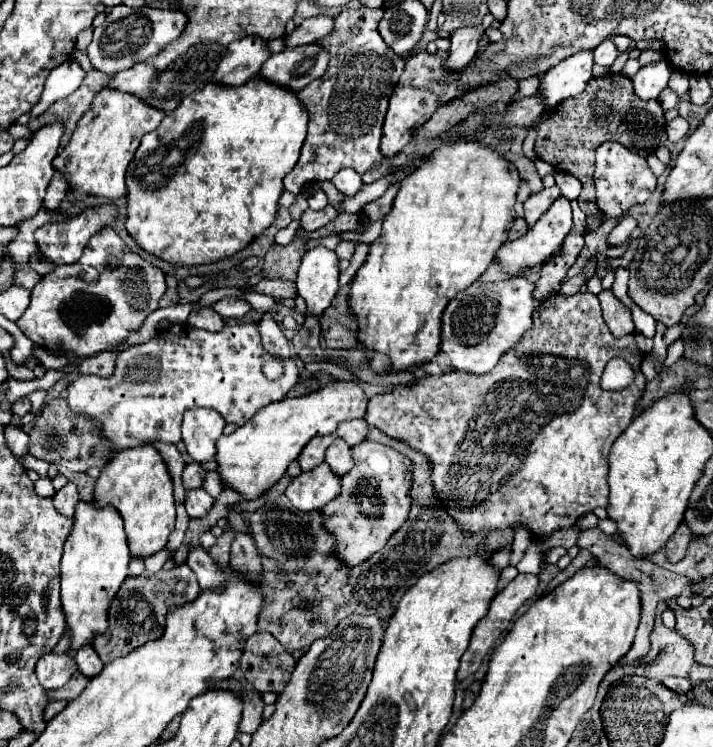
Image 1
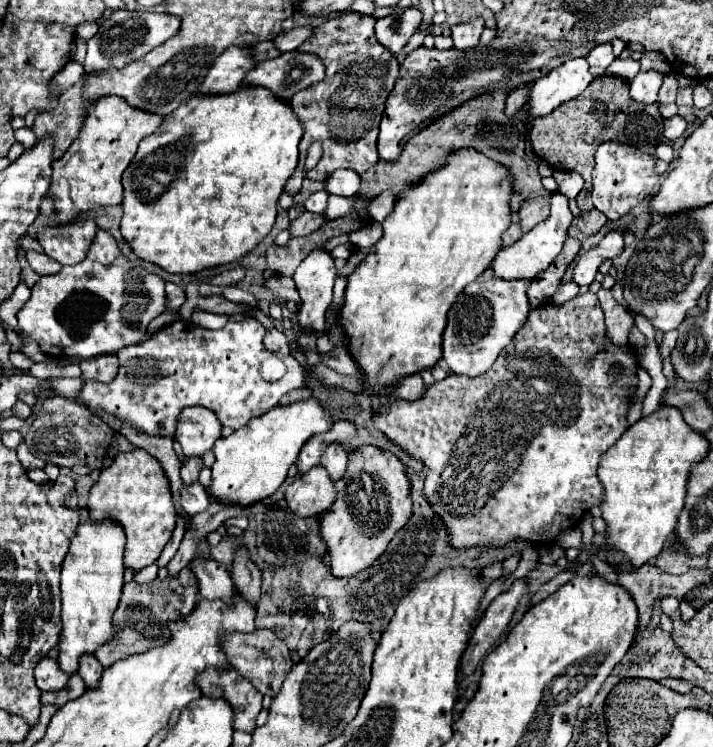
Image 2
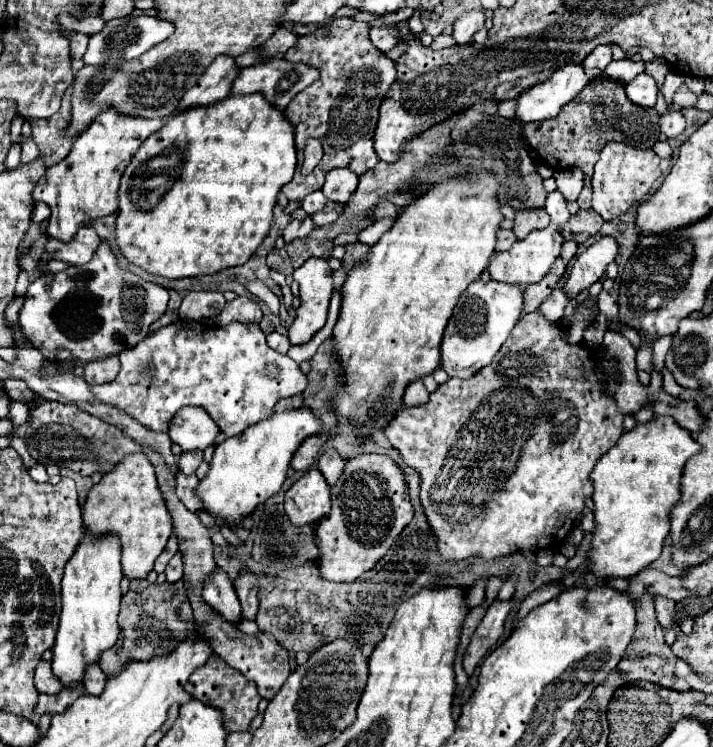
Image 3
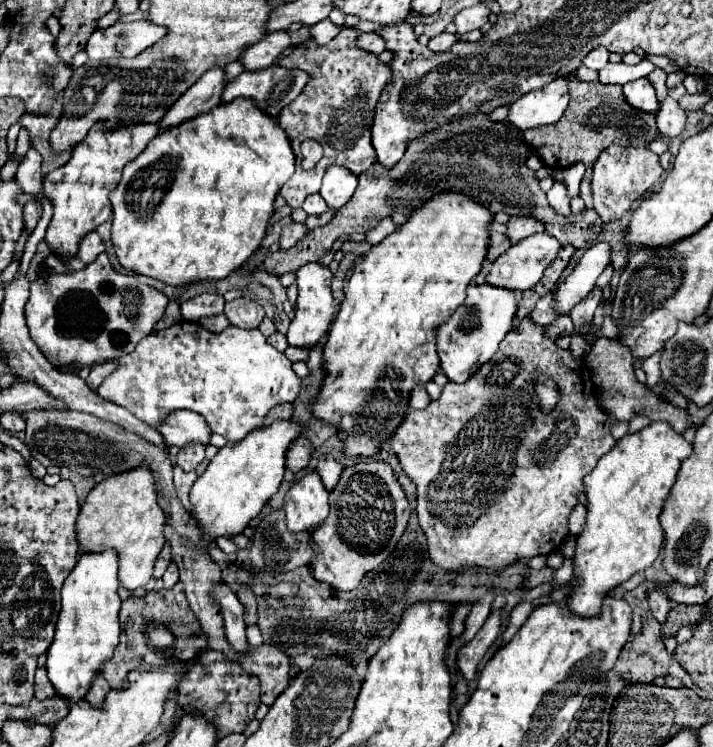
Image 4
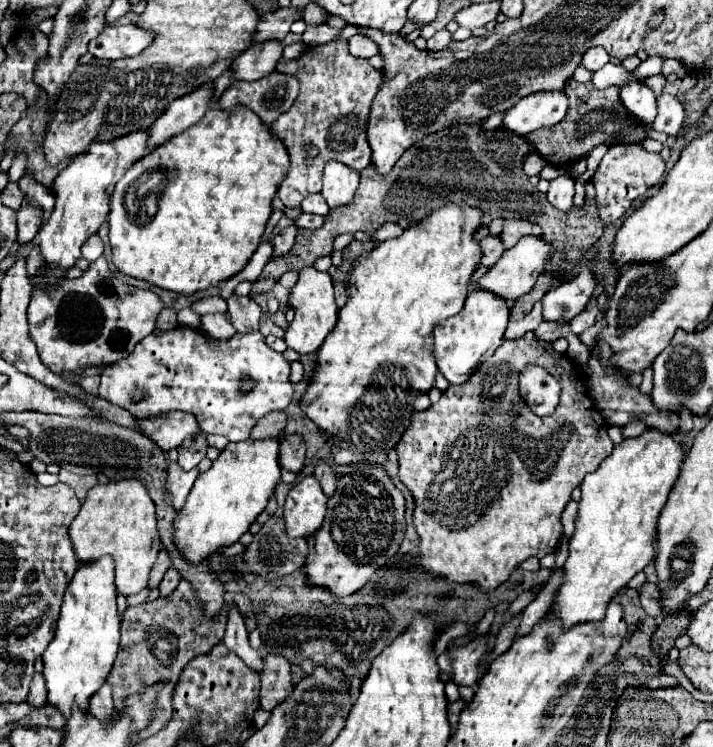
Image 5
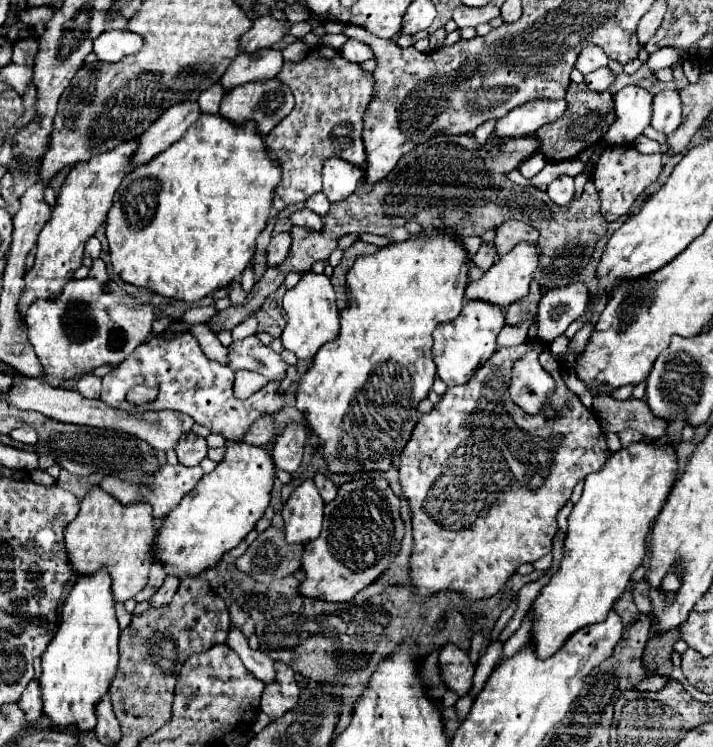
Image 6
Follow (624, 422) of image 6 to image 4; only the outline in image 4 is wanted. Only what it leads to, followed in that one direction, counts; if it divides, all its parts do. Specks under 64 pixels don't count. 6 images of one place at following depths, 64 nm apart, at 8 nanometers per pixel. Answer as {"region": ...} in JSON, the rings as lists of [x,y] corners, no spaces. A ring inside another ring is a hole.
{"region":[[[600,338],[592,346],[592,350],[590,350],[588,358],[586,358],[586,364],[592,370],[592,378],[594,378],[594,384],[596,384],[596,390],[598,390],[600,406],[606,412],[610,412],[612,416],[616,416],[618,420],[630,420],[634,414],[646,414],[650,420],[666,420],[666,422],[670,422],[672,428],[676,432],[680,432],[680,434],[694,428],[688,410],[682,410],[682,408],[674,406],[670,400],[658,396],[654,390],[650,390],[648,386],[644,386],[644,384],[640,384],[636,380],[632,362],[634,362],[634,358],[632,358],[630,348],[620,344],[614,338]]]}

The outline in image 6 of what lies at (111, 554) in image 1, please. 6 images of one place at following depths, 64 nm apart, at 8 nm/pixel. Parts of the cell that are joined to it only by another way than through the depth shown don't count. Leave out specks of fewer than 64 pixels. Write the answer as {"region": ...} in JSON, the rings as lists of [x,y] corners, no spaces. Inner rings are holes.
{"region":[[[100,568],[96,576],[78,576],[76,584],[72,586],[72,592],[68,594],[62,606],[58,632],[48,644],[46,652],[42,654],[40,686],[42,686],[42,698],[44,698],[44,714],[48,714],[56,726],[78,726],[80,730],[92,730],[96,726],[94,706],[106,694],[106,690],[110,688],[112,676],[116,674],[118,638],[120,638],[120,628],[114,614],[112,578],[108,576],[108,572],[104,572],[104,568]]]}

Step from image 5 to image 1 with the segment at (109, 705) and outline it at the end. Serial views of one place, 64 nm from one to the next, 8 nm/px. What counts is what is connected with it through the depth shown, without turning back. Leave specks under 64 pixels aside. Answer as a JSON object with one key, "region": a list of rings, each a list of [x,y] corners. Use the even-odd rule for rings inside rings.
{"region":[[[86,644],[84,648],[80,648],[74,658],[76,658],[76,664],[78,664],[80,672],[86,674],[86,676],[96,676],[100,672],[100,668],[104,668],[104,664],[98,658],[98,654],[96,654],[92,644]]]}

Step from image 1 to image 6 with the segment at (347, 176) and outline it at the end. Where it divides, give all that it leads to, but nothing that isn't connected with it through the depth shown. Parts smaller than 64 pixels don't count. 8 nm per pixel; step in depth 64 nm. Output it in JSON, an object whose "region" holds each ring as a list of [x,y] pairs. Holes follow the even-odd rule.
{"region":[[[330,158],[324,162],[322,168],[323,188],[322,192],[326,198],[336,204],[340,200],[346,200],[352,196],[356,186],[362,180],[362,168],[354,164],[346,164],[346,160],[340,158]]]}

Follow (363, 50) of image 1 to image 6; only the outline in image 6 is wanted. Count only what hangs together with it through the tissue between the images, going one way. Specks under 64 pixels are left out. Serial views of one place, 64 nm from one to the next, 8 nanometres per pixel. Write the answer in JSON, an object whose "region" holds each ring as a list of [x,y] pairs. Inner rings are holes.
{"region":[[[318,46],[300,62],[284,60],[278,80],[294,92],[294,110],[266,136],[266,148],[282,162],[282,180],[276,194],[286,206],[302,204],[308,196],[322,190],[322,164],[328,158],[342,158],[354,166],[364,166],[366,148],[362,140],[364,112],[374,96],[374,76],[360,64],[344,60],[340,50]]]}

